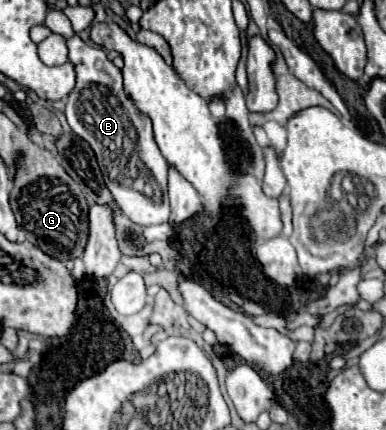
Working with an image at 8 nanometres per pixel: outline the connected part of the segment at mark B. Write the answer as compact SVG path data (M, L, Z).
M78 34L68 38L68 58L76 68L76 86L66 98L66 118L74 134L90 144L104 182L120 210L136 224L150 226L168 220L168 162L156 146L152 120L142 114L122 88L122 72L102 48L86 44Z

